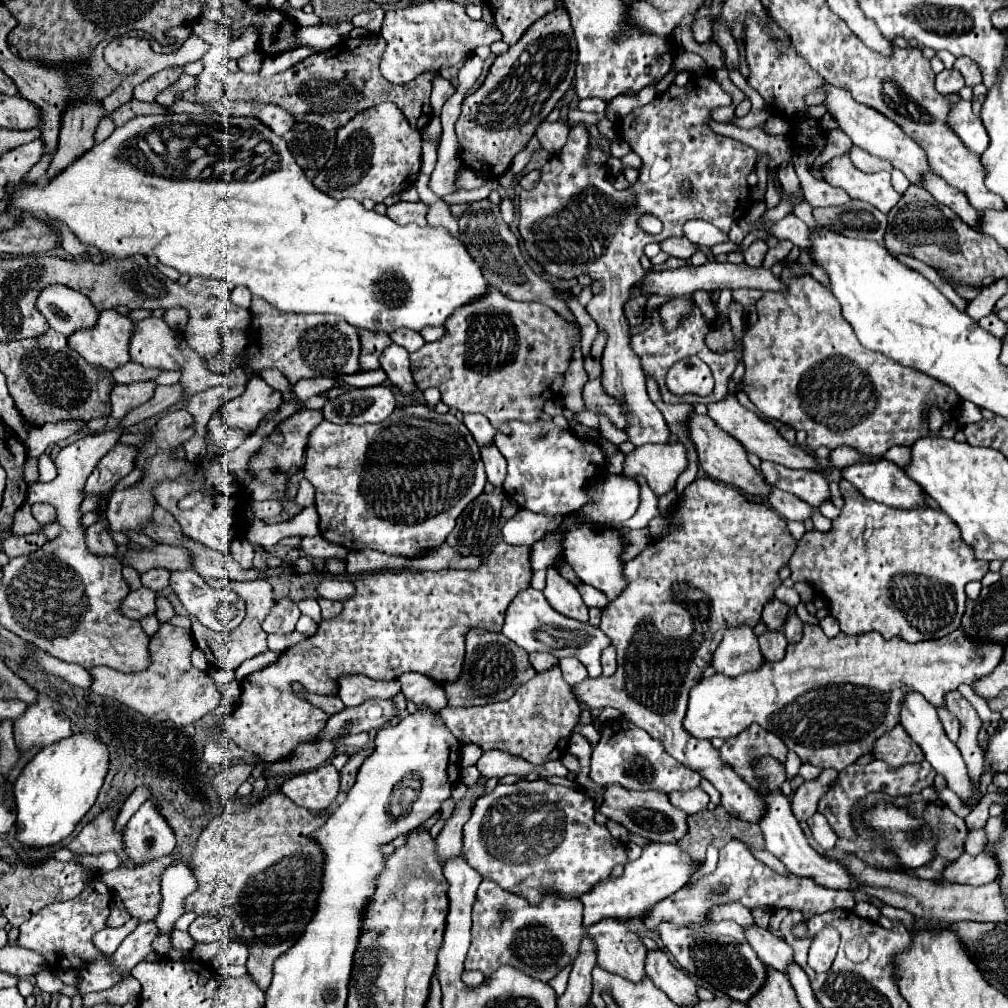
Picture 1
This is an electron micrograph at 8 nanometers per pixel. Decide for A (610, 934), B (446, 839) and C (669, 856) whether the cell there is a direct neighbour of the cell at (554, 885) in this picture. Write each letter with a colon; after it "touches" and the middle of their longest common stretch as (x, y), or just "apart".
A: apart
B: touches (466, 822)
C: touches (593, 886)

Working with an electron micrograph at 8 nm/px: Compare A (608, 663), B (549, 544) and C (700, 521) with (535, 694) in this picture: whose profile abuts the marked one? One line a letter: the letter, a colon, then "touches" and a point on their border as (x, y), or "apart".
A: apart
B: apart
C: touches (575, 695)

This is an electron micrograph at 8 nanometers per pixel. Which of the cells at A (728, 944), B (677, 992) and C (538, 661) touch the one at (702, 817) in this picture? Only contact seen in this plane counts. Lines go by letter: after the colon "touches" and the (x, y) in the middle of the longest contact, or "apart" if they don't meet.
A: apart
B: apart
C: apart

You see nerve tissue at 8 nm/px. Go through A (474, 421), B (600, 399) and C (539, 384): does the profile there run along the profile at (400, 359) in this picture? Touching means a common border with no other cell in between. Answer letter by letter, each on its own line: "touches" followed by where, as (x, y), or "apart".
A: apart
B: apart
C: touches (411, 371)

